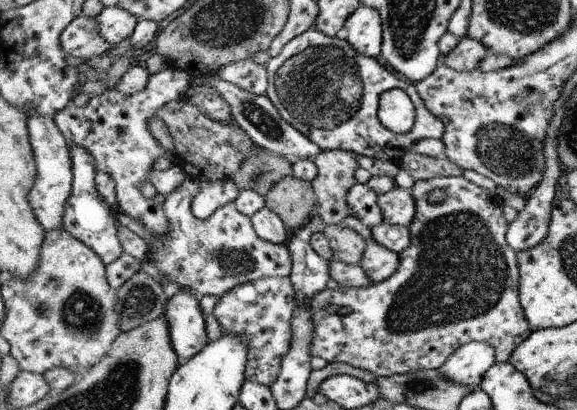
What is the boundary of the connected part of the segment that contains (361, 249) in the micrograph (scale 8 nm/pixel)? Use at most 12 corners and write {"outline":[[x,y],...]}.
{"outline":[[324,224],[320,230],[334,259],[363,260],[367,242],[352,226]]}

